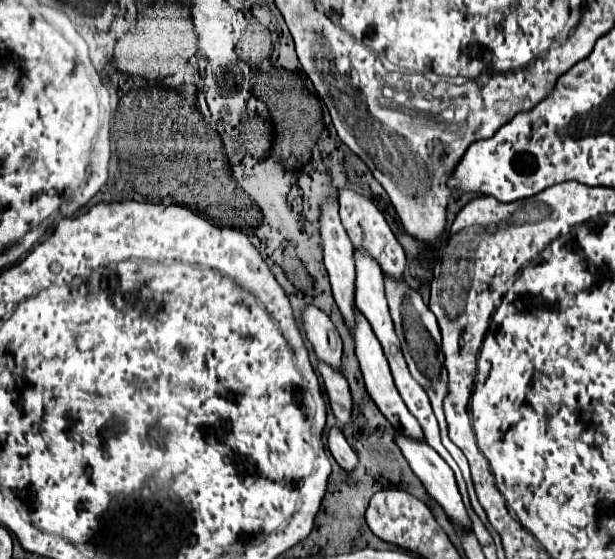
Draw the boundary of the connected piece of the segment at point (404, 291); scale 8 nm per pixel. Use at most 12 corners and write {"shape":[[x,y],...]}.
{"shape":[[384,275],[396,335],[412,377],[430,397],[442,445],[476,499],[464,453],[448,439],[442,399],[448,375],[434,313],[408,283]]}

